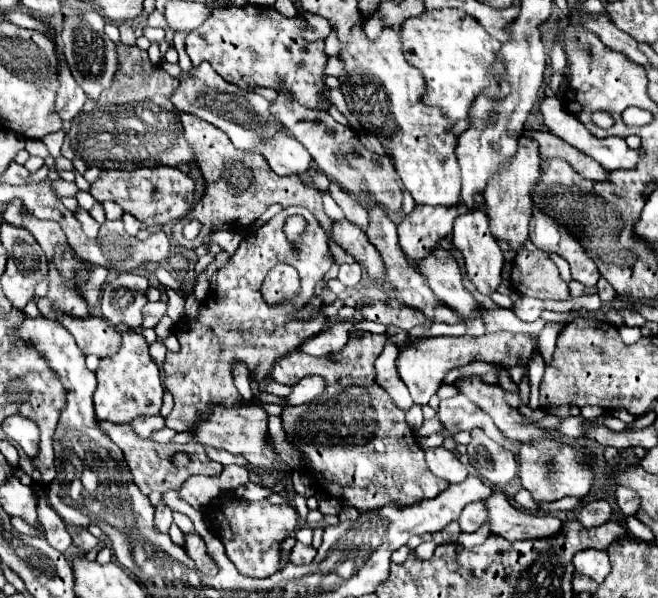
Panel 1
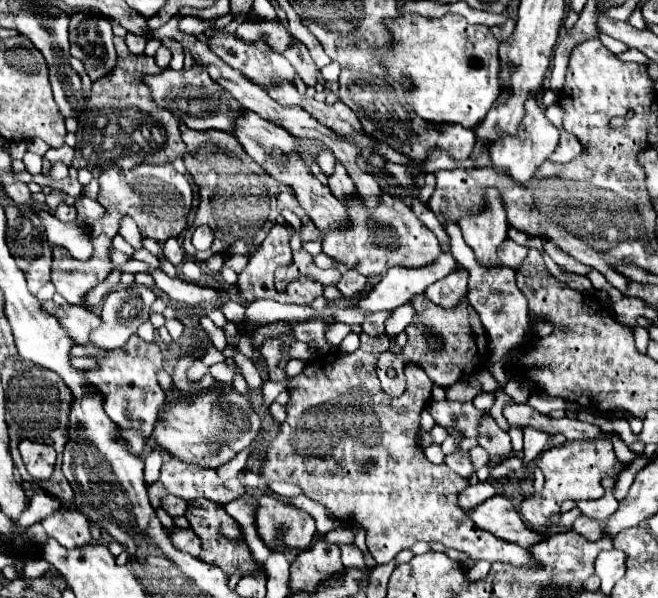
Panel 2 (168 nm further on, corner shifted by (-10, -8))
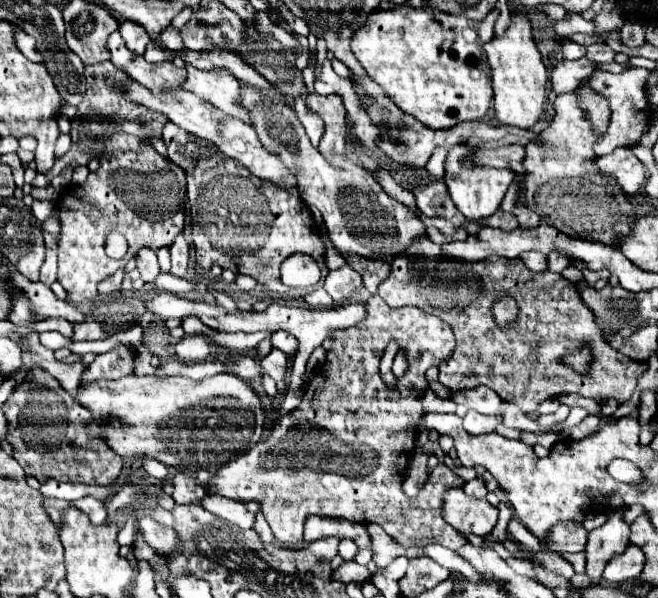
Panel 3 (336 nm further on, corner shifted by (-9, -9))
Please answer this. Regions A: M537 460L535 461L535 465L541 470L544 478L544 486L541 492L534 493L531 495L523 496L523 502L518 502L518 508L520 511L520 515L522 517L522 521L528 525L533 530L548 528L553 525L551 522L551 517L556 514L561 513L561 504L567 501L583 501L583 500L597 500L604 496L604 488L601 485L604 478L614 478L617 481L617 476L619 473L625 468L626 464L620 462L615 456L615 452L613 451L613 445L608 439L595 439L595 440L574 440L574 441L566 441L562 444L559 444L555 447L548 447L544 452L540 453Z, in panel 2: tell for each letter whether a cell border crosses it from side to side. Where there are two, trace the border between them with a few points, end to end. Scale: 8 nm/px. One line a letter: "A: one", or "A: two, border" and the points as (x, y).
A: one

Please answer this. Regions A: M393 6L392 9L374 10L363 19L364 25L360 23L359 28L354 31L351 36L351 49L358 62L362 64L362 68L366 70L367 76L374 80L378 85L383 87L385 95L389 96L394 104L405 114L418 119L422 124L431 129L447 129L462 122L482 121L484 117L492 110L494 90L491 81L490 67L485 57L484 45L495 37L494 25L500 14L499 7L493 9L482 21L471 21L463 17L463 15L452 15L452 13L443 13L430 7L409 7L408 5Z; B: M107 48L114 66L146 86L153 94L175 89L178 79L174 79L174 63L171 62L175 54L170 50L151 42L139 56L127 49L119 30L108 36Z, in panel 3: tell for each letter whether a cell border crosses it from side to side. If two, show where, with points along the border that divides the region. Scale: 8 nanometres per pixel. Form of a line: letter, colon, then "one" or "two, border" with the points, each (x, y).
A: one
B: two, border (142, 55), (150, 62), (170, 60)

